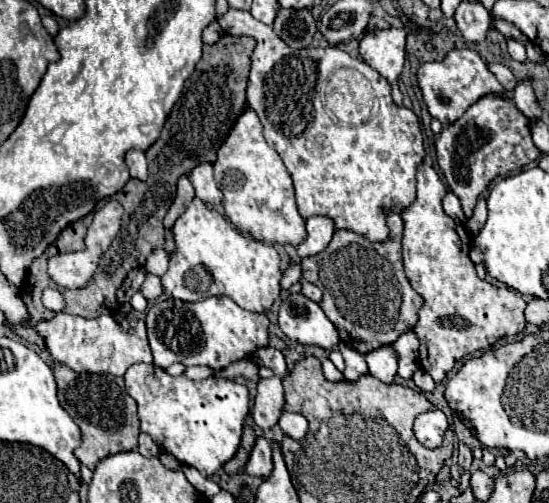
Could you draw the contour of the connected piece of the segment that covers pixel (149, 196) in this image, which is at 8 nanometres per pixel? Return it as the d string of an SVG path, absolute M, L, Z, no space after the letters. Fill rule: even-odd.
M222 35L218 43L204 45L202 61L196 69L196 83L186 89L180 103L174 105L164 131L168 133L168 141L156 141L148 151L148 179L146 183L134 183L132 179L124 185L120 193L114 195L124 205L124 223L118 239L110 245L110 249L102 255L102 263L98 265L96 277L82 289L70 291L60 287L58 291L64 295L68 313L80 315L80 317L98 317L98 315L112 315L118 309L118 303L114 299L118 287L122 285L122 279L128 275L128 271L138 269L144 265L146 257L154 247L166 247L166 251L172 253L174 239L172 235L166 235L166 229L162 225L162 219L172 205L176 197L176 183L182 175L188 175L196 165L200 163L214 163L216 151L224 143L226 135L234 127L236 119L242 115L242 111L248 107L246 101L246 83L250 73L250 57L252 47L256 47L256 39L252 37L234 37L234 35ZM210 75L218 79L210 85L202 83L202 77Z

